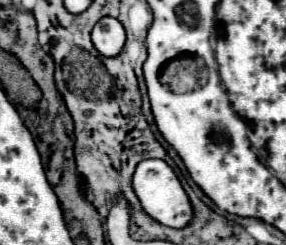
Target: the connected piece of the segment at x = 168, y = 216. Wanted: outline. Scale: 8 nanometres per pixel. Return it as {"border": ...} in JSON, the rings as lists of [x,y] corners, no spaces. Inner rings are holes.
{"border":[[[153,158],[143,160],[133,174],[133,190],[135,190],[137,198],[141,200],[143,210],[159,224],[165,224],[169,228],[185,228],[185,226],[189,226],[189,220],[193,220],[193,206],[181,186],[179,178],[167,166],[167,162],[153,160]]]}

